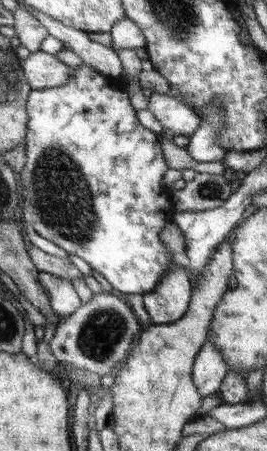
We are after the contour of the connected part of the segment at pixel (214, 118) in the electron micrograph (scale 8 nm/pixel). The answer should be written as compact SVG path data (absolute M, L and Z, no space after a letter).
M212 106L210 112L206 112L206 118L202 118L198 130L189 136L189 144L186 150L196 162L223 161L227 150L218 144L218 131L222 129L222 106Z

